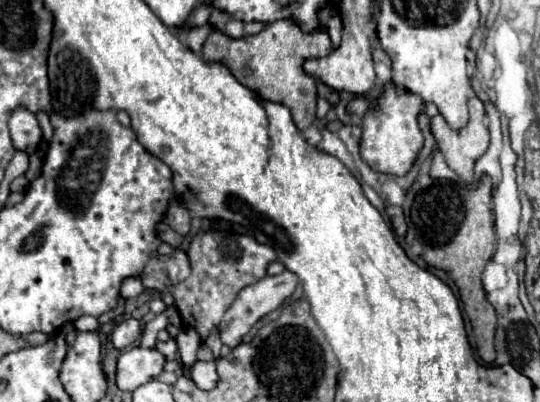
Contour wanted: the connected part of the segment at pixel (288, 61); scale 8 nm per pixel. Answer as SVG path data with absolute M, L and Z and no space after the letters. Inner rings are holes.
M278 19L274 23L270 23L264 31L256 33L256 35L248 35L248 37L240 37L234 39L230 35L226 35L224 31L212 31L210 37L204 43L202 49L202 57L204 61L220 61L224 63L240 83L244 83L246 87L250 87L252 91L256 91L262 99L266 101L274 101L274 103L282 103L292 111L292 119L296 123L296 127L300 131L308 129L312 125L312 121L316 119L316 79L308 73L304 73L302 63L310 57L324 57L332 51L332 41L328 37L328 33L324 29L316 29L316 31L302 31L302 27L294 21L294 19Z

